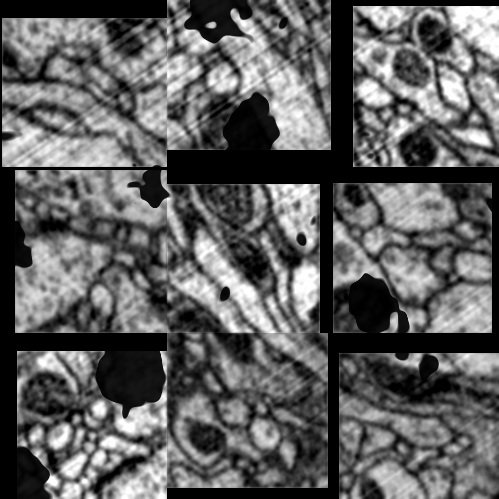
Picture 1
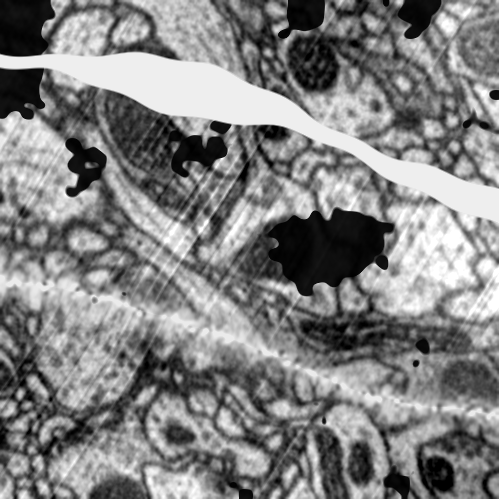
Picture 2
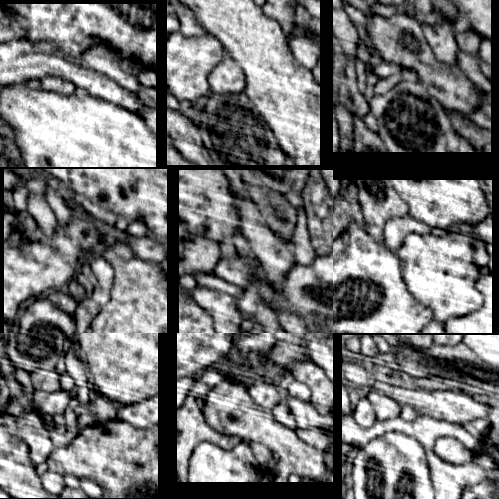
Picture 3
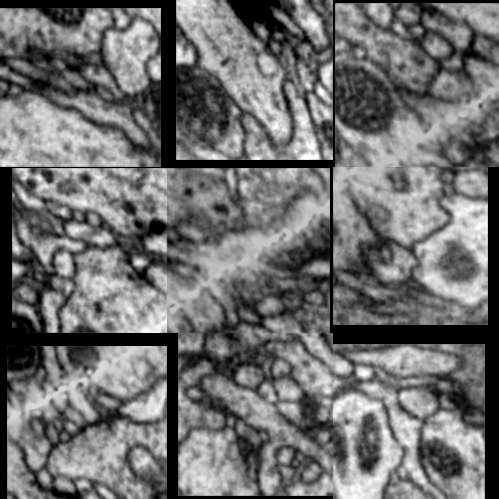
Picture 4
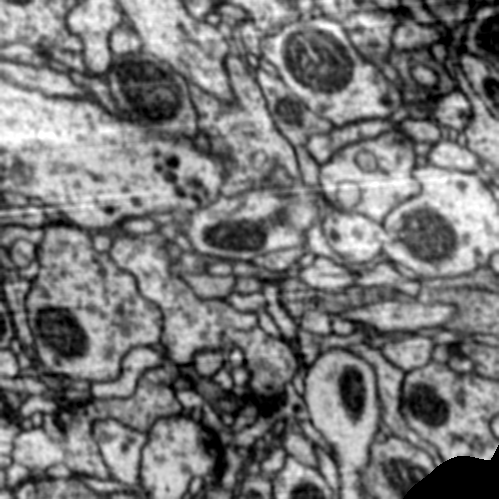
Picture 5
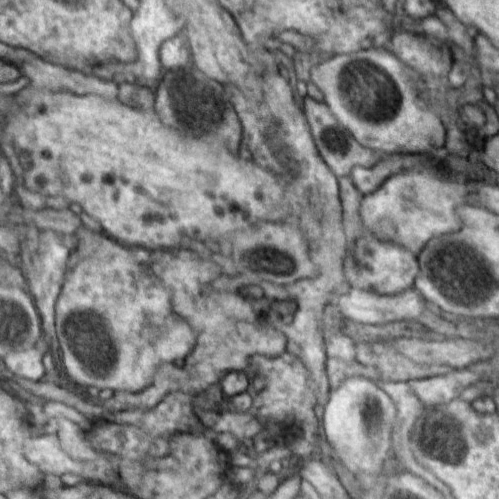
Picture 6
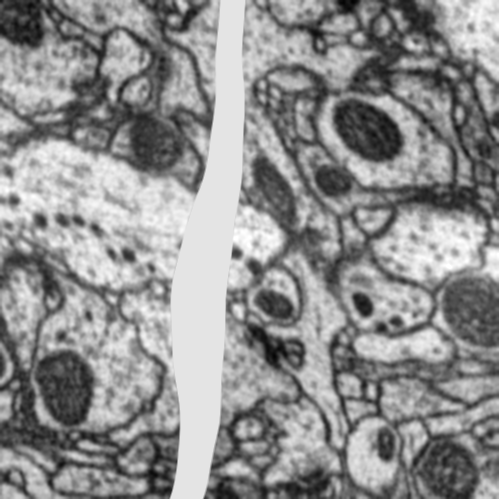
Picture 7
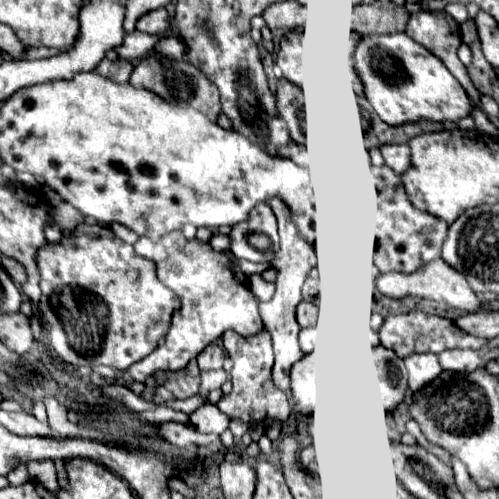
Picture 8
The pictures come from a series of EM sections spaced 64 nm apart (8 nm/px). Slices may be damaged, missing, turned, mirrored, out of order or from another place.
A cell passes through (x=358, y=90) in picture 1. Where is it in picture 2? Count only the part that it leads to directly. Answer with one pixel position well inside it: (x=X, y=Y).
(x=274, y=10)

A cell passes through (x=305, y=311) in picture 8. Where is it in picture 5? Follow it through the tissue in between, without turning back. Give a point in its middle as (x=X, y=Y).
(x=318, y=323)

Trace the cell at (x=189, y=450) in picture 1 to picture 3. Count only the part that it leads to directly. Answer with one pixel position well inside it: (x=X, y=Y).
(x=229, y=409)

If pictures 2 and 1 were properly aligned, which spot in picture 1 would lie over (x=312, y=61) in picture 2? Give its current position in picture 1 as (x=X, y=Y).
(x=417, y=146)

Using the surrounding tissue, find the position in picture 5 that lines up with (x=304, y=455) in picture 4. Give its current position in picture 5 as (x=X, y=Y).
(x=269, y=437)

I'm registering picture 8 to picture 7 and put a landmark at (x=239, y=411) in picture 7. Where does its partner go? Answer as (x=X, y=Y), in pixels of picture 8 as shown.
(x=205, y=343)

